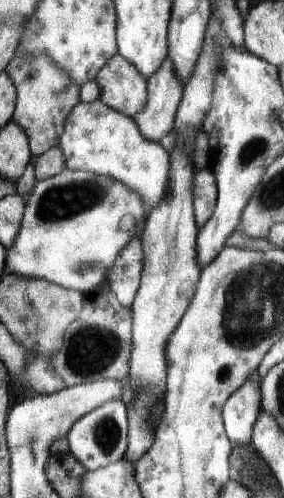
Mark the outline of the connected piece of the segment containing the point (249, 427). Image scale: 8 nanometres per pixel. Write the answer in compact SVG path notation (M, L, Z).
M248 380L227 400L223 408L224 429L228 439L237 446L252 442L252 431L263 405L259 383Z

